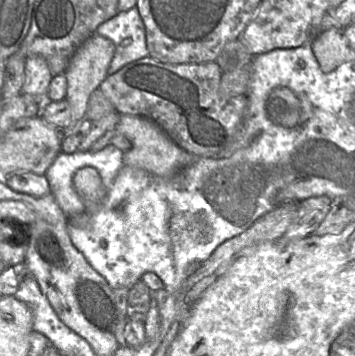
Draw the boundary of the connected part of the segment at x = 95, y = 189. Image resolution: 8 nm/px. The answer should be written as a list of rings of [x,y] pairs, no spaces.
[[[87,166],[77,170],[73,176],[73,186],[84,202],[87,213],[98,211],[108,194],[94,167]]]

